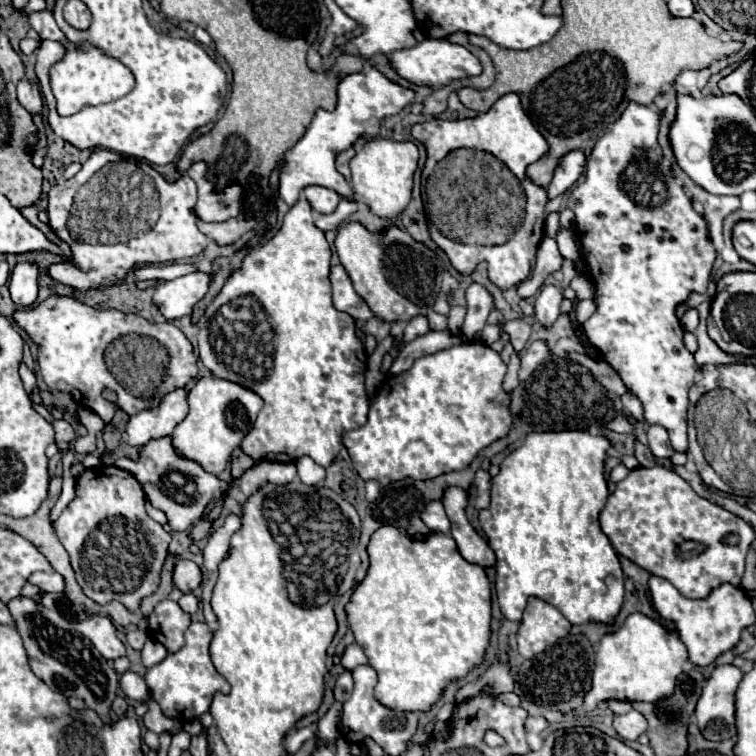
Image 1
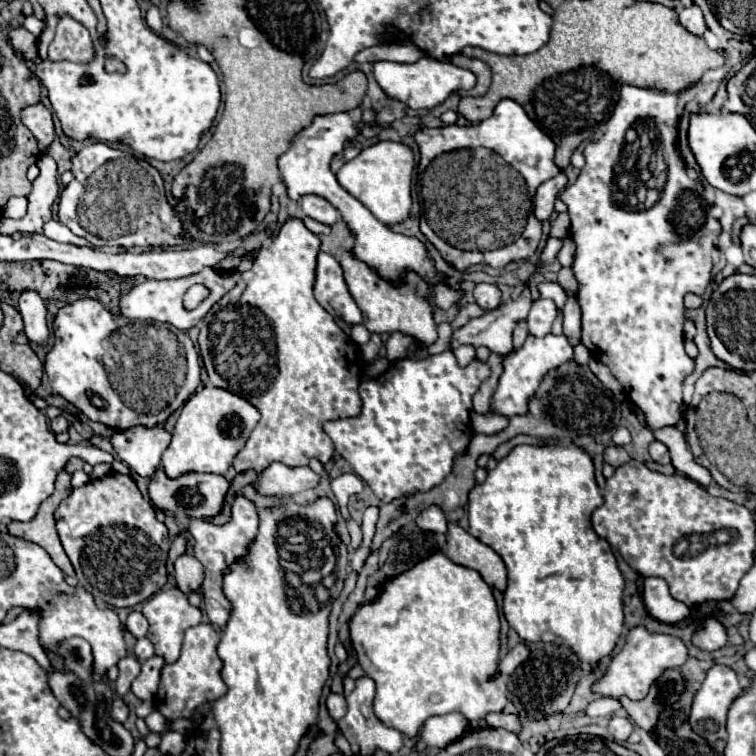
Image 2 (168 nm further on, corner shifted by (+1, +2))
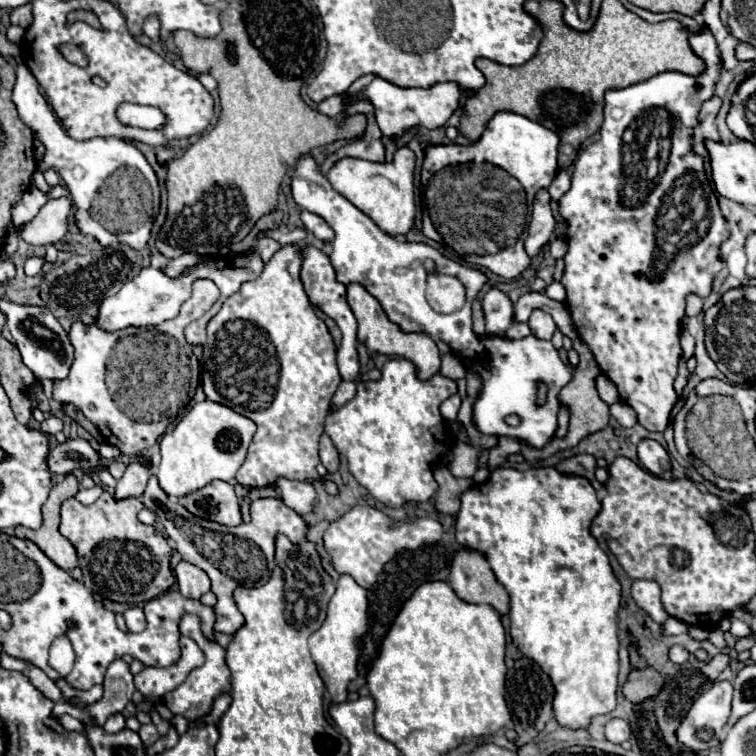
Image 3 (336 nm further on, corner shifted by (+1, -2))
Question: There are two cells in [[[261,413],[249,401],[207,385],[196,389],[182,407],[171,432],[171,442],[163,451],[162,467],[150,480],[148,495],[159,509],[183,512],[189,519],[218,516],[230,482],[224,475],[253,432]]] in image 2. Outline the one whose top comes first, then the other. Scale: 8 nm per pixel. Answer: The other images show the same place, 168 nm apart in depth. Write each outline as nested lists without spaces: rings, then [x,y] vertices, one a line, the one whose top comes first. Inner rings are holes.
[[[213,385],[196,389],[173,426],[171,442],[162,454],[161,469],[172,479],[190,472],[225,475],[235,456],[245,447],[260,416],[255,406],[232,392]]]
[[[161,468],[150,480],[148,495],[159,509],[173,513],[183,512],[189,519],[211,519],[218,516],[224,504],[230,482],[224,475],[190,472],[175,479],[165,475]]]

